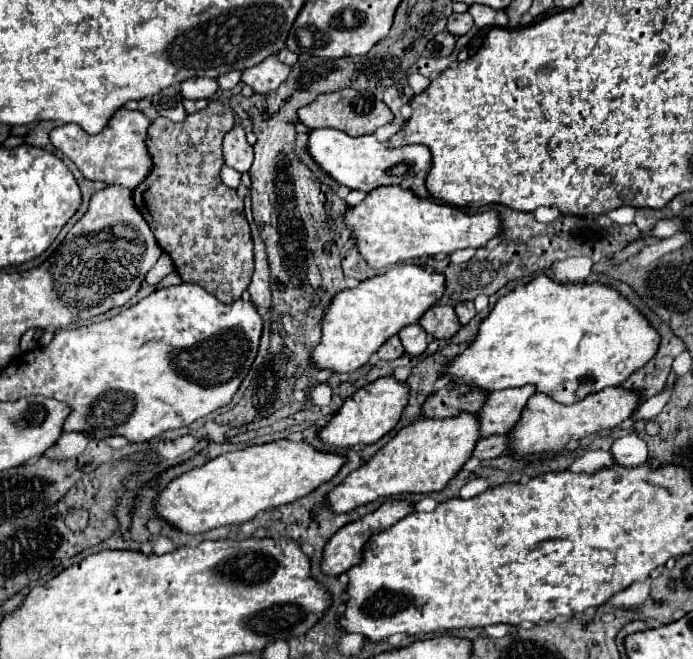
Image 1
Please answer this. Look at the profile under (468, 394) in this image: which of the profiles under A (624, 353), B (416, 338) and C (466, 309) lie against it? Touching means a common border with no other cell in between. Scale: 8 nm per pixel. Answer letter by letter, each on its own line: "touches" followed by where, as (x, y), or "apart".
A: touches (469, 386)
B: apart
C: apart

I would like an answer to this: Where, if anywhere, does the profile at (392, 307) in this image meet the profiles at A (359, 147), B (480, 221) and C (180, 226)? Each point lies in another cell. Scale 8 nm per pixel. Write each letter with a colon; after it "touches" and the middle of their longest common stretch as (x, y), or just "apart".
A: apart
B: touches (393, 265)
C: apart

